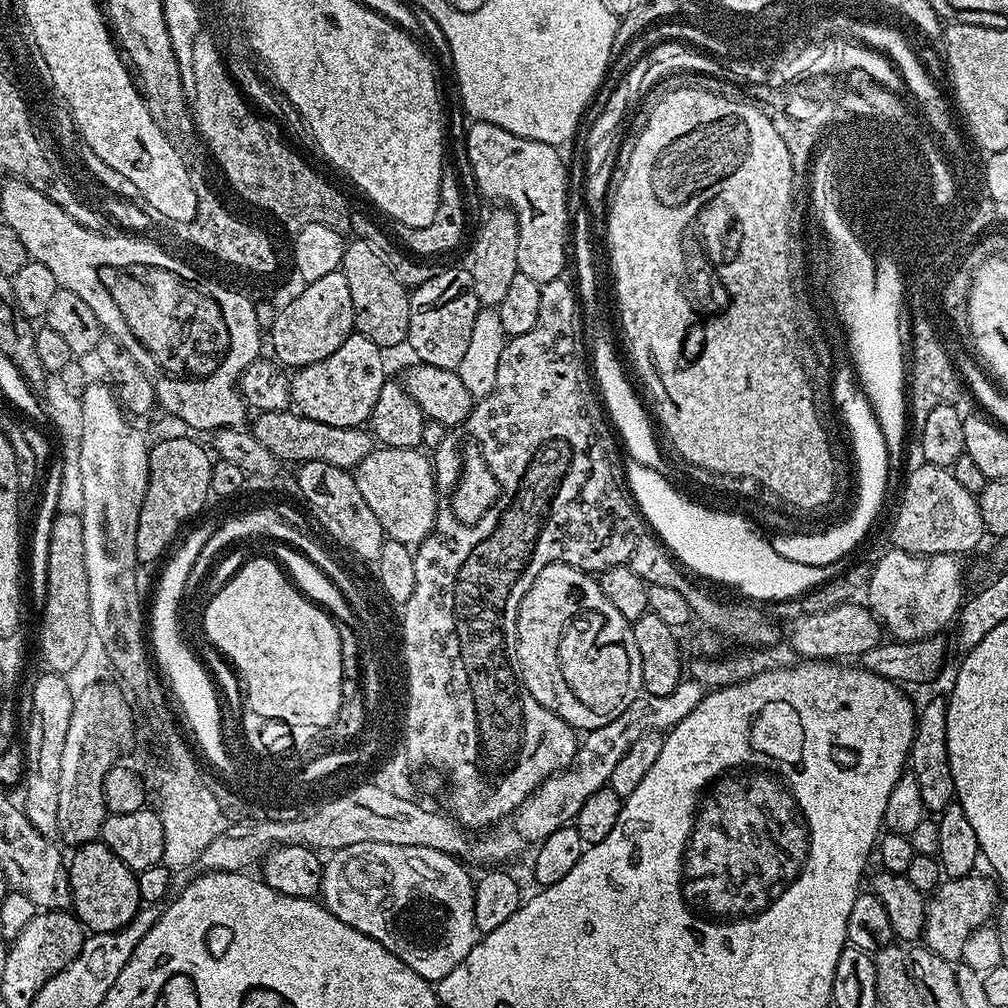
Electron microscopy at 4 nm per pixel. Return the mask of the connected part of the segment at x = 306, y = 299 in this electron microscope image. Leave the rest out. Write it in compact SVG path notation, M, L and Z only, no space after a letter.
M337 270L325 274L323 278L309 280L304 289L281 310L272 324L271 355L285 369L305 368L322 358L330 358L348 336L353 335L354 305L350 303L350 285L344 273Z

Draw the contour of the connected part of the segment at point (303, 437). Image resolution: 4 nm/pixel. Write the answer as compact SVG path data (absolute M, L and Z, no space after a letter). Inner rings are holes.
M295 410L261 412L255 418L257 420L250 424L250 431L254 434L254 438L258 438L258 442L262 442L262 446L266 446L266 450L270 450L270 454L274 454L277 461L280 462L284 462L284 460L296 460L295 462L313 460L314 462L330 462L330 466L355 470L362 462L362 458L366 458L366 454L370 454L374 447L374 437L371 431L364 426L358 428L326 426L326 422L314 422L314 418L306 418Z

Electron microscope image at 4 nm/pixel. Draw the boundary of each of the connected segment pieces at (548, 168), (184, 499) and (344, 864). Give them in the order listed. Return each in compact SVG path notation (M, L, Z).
M472 120L464 140L468 143L468 164L472 167L472 176L476 180L488 180L488 188L497 196L497 201L511 207L518 222L519 272L534 282L549 284L551 280L561 279L564 268L564 235L570 232L570 213L568 214L568 172L564 169L564 160L559 156L557 145L522 138L494 126L490 122Z
M186 435L156 440L151 445L149 484L146 486L137 528L137 558L141 565L154 563L160 555L163 557L169 551L168 543L175 538L176 531L191 516L198 515L204 503L210 500L210 470L214 460L207 447L204 449L198 441L192 439L191 435Z
M358 842L354 846L339 848L323 861L324 877L319 895L334 918L354 926L362 934L374 938L390 950L410 970L429 982L438 982L470 954L478 939L474 902L476 889L474 876L457 857L430 850L426 846L390 846L386 842Z

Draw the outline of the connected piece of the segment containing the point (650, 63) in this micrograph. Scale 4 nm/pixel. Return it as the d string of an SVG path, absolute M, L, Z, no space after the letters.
M679 41L664 42L656 45L628 70L629 74L622 79L609 96L606 104L593 120L586 136L586 209L587 215L600 218L608 208L608 193L615 175L613 154L620 126L630 114L630 110L638 103L660 80L672 74L703 73L712 75L714 64L702 62L700 58L688 53L690 46Z

